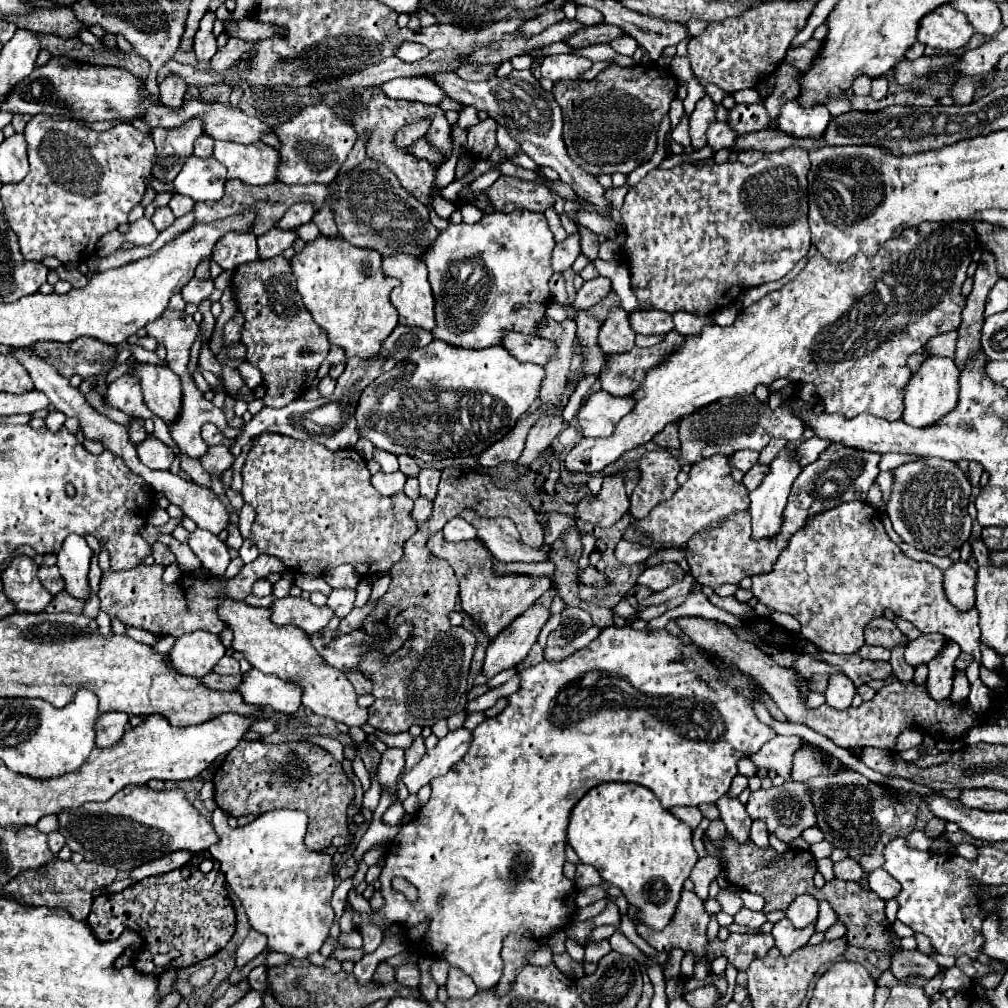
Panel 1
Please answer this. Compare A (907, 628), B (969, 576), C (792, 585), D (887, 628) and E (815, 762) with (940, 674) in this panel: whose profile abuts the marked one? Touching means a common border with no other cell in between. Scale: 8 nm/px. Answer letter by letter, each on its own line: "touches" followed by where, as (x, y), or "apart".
A: apart
B: apart
C: touches (955, 644)
D: apart
E: apart

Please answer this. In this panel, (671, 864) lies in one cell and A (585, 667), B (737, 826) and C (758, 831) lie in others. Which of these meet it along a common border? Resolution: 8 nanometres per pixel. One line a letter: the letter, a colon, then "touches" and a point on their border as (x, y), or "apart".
A: touches (614, 782)
B: apart
C: apart

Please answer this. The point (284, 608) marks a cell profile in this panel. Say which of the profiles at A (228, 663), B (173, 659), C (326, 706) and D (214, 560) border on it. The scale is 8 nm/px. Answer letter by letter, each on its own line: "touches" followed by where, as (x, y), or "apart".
A: apart
B: apart
C: touches (286, 625)
D: apart

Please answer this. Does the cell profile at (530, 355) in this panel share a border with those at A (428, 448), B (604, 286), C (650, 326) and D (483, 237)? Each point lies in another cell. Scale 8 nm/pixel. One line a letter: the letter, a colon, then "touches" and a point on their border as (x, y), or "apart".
A: touches (519, 359)
B: apart
C: apart
D: touches (519, 334)

